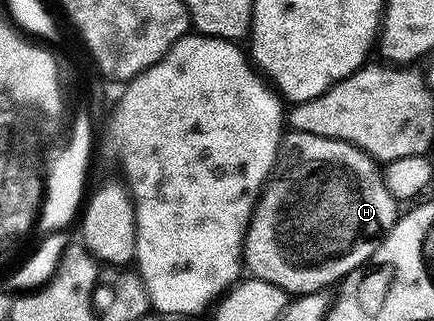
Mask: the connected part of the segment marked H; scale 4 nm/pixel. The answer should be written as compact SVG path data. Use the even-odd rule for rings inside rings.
M290 130L281 142L280 158L277 161L277 166L274 168L268 183L265 184L260 195L260 202L254 209L253 219L250 221L249 231L246 233L244 266L252 278L266 282L268 285L278 286L290 297L320 295L328 292L330 290L328 287L334 286L333 288L336 288L351 272L362 270L366 265L372 264L375 253L381 248L381 243L389 234L389 230L397 224L398 218L399 204L397 198L387 189L382 168L372 155L360 151L355 145L344 143L338 139L315 137L311 133L299 133Z

